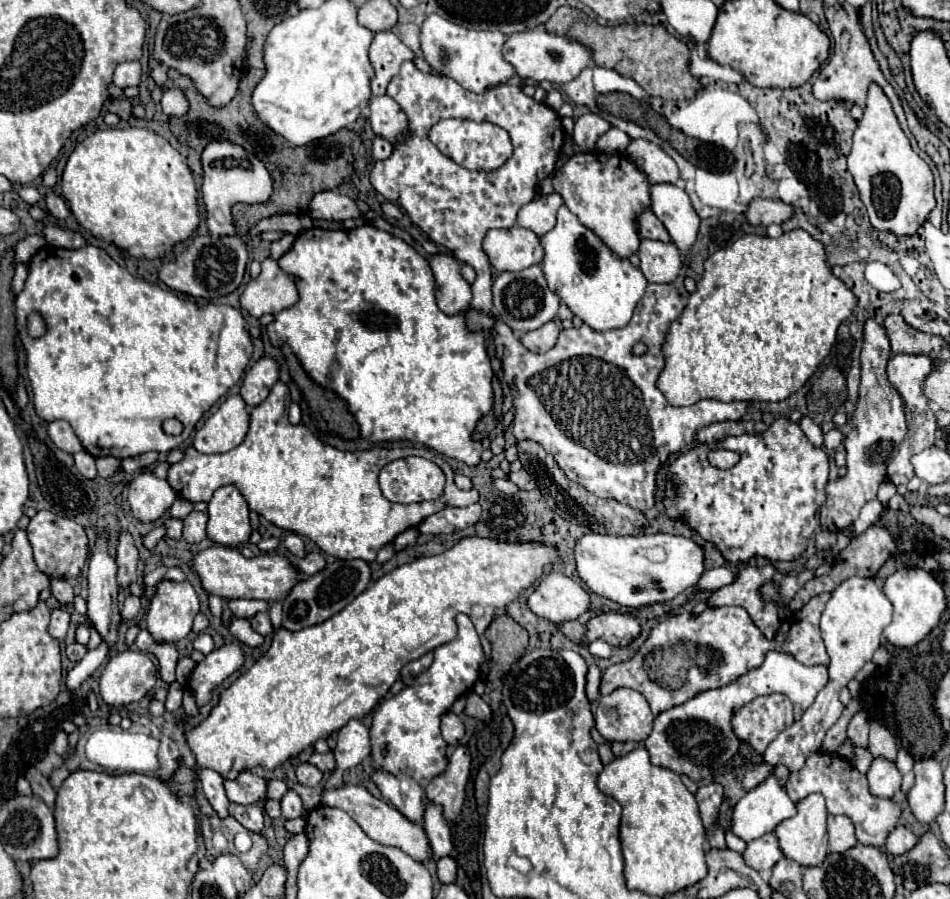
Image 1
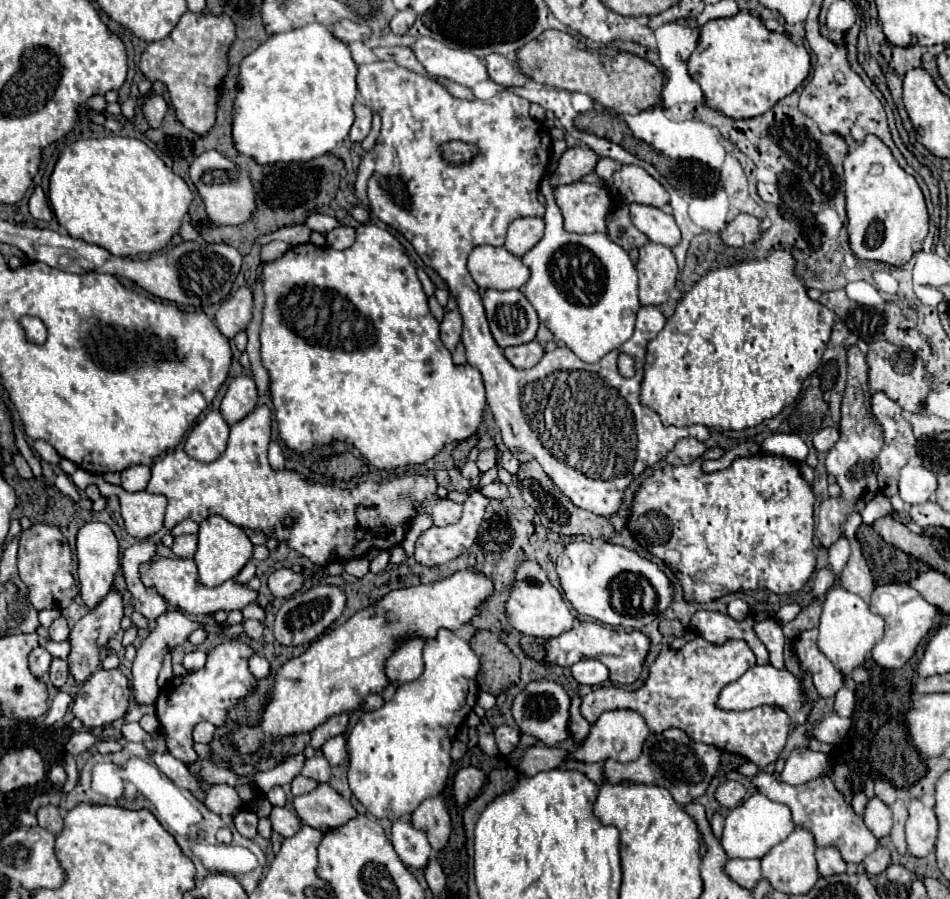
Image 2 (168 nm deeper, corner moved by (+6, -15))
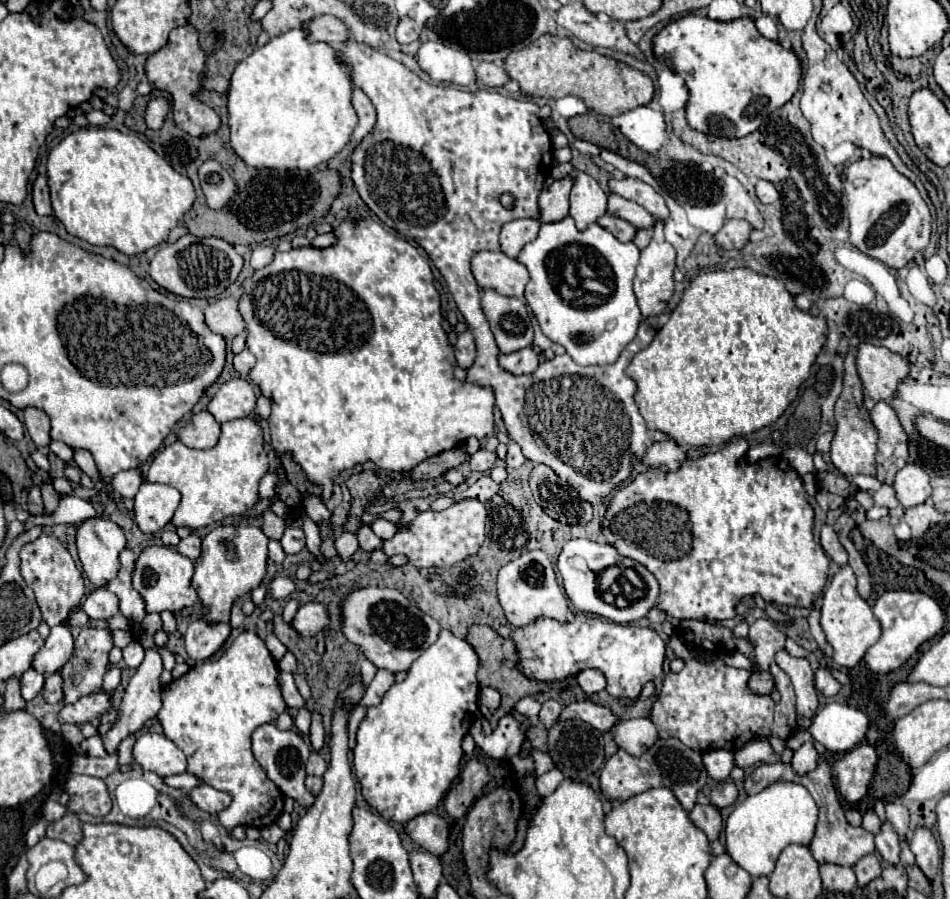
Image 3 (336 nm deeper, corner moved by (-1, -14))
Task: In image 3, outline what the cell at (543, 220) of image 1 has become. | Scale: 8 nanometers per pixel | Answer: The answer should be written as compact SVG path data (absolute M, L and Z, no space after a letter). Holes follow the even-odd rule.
M529 217L505 223L501 229L501 237L499 237L501 251L515 259L521 253L521 249L537 237L539 227L541 227L541 223L537 219L529 219Z

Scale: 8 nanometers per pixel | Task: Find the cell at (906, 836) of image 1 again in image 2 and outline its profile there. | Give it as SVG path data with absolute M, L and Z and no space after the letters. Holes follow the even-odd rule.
M878 846L870 856L866 856L862 860L862 866L868 872L868 876L878 876L880 872L884 872L888 868L888 864L890 864L890 854L882 846Z

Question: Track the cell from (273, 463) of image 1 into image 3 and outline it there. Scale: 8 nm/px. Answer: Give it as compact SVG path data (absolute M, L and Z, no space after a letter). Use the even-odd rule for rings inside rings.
M251 417L221 425L221 441L213 449L191 449L181 441L165 445L149 467L149 483L165 483L181 493L181 503L171 519L175 527L187 525L203 529L225 517L243 515L259 501L259 481L267 473L267 451L263 447L263 427Z

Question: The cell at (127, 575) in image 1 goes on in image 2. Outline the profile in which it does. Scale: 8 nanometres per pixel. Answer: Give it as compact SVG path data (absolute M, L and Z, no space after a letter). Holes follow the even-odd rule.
M110 592L100 606L90 610L86 616L82 616L74 628L70 630L70 654L68 654L68 672L74 678L74 682L80 686L86 682L100 666L100 656L106 644L118 634L120 620L122 620L122 598L116 592Z

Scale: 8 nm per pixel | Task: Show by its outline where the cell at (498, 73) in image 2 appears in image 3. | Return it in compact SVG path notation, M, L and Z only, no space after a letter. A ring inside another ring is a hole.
M483 61L483 63L477 63L477 79L483 83L483 85L489 85L489 87L501 87L505 83L509 83L509 75L505 73L503 69L503 63L489 63L489 61Z

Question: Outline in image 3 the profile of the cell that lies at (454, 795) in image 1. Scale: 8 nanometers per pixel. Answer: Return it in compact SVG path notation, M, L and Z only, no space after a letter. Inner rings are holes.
M437 813L417 815L407 823L405 831L417 845L433 855L443 855L449 849L449 825Z

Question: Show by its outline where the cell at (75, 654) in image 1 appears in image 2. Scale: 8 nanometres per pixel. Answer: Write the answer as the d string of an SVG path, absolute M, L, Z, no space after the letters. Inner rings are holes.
M54 658L50 664L50 684L56 688L62 688L68 680L68 666L64 660Z

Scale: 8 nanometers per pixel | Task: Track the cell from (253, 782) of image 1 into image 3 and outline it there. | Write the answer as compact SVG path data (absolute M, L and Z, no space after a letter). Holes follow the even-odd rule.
M199 785L199 787L191 789L189 797L193 799L195 805L199 805L199 809L203 809L203 811L207 811L211 815L223 811L225 807L229 807L229 803L233 799L229 793L217 791L217 789L209 787L209 785Z

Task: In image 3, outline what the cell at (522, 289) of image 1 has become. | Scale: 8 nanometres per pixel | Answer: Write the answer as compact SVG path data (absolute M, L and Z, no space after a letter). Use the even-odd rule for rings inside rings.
M485 289L481 293L481 305L501 353L519 351L533 343L531 311L523 299Z

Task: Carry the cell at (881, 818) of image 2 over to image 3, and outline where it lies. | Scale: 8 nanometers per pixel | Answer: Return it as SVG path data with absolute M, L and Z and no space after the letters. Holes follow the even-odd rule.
M889 821L881 823L881 831L875 835L875 847L887 863L891 863L891 865L899 863L899 851L901 851L899 849L899 835Z

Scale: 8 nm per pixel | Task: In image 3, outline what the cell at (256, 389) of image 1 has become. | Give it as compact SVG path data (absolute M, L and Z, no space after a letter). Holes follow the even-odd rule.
M235 377L219 387L219 391L209 401L207 409L215 415L219 423L225 423L231 419L247 417L249 413L255 411L255 405L257 397L253 385L247 379Z

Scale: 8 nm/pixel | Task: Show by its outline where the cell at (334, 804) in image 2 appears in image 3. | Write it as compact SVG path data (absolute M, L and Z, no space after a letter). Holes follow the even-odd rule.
M265 723L255 729L251 751L255 755L255 761L265 769L267 777L291 799L295 799L303 807L311 807L315 803L315 795L309 793L303 785L305 781L305 763L309 759L311 747L305 743L305 739L295 731L279 731L273 723Z

